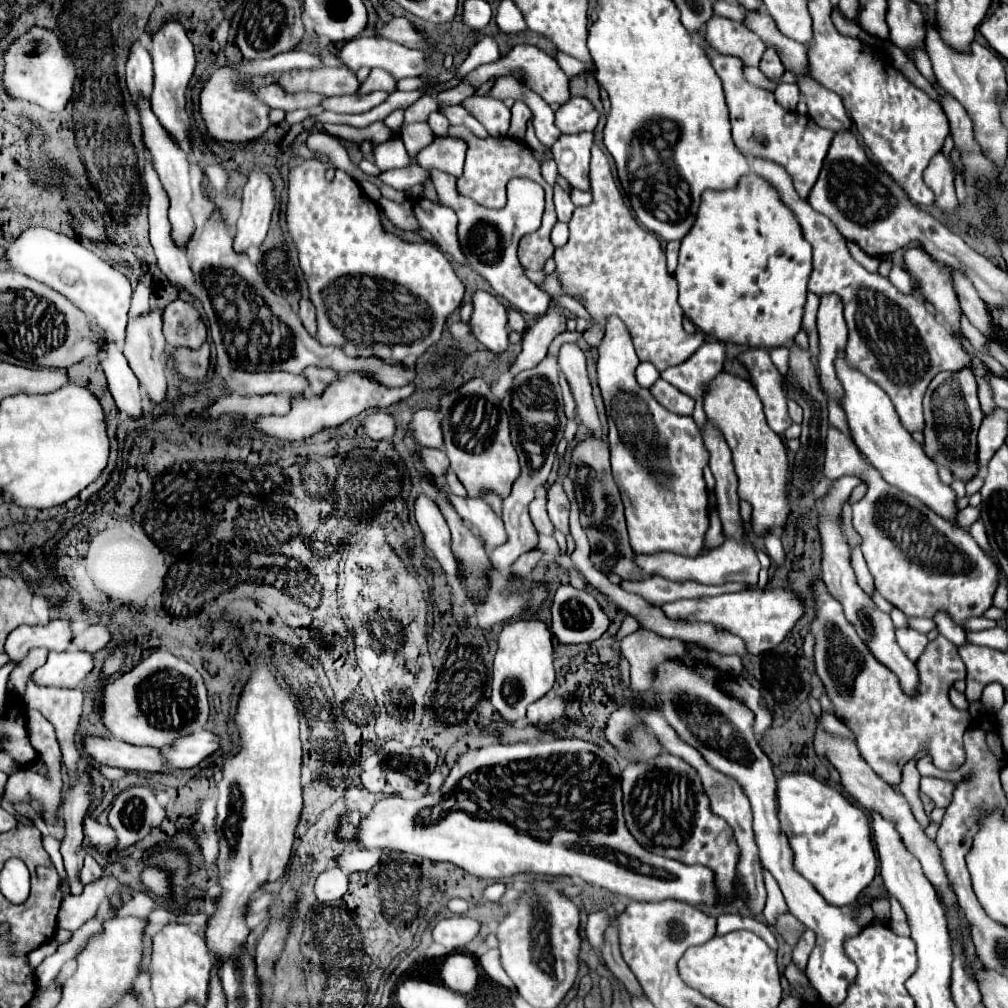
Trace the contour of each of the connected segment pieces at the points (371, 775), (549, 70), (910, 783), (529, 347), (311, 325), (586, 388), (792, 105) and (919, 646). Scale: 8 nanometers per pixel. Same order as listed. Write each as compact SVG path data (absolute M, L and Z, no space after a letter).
M380 766L372 770L362 771L360 779L363 787L368 791L382 791L387 785Z
M521 44L521 46L515 46L505 58L499 58L497 62L491 62L491 64L483 64L479 66L477 70L473 70L471 74L465 76L465 80L469 80L475 88L479 88L483 82L487 82L489 78L495 78L495 76L513 76L513 72L521 72L521 82L531 88L533 92L537 92L547 104L557 104L557 106L563 106L571 100L571 94L569 94L569 78L567 74L559 68L559 64L547 56L545 52L541 52L539 48L535 46L527 46L527 44Z
M921 750L905 768L903 768L903 782L901 782L901 786L899 786L899 790L901 790L901 794L907 798L907 802L911 804L911 810L913 810L913 814L915 814L915 818L923 824L923 826L927 826L929 824L929 818L925 816L925 812L923 812L923 804L921 804L921 800L919 800L919 772L915 770L917 766L917 760L921 758L921 756L925 756L927 754L927 750Z
M551 304L547 314L539 318L537 324L533 324L525 336L523 336L523 350L517 358L517 362L511 366L511 376L517 376L521 370L529 370L537 366L549 350L549 344L553 342L555 336L563 334L567 330L567 316L557 304Z
M303 298L301 304L299 304L299 316L301 316L301 322L303 326L309 330L309 334L315 334L317 332L317 318L315 318L315 306L311 304L309 298Z
M563 344L561 346L559 368L571 386L579 420L593 436L601 438L601 422L599 422L595 402L591 396L591 384L589 384L587 368L585 368L585 354L581 352L581 348L577 344Z
M779 84L773 94L775 94L777 102L779 102L785 110L789 110L789 112L793 112L793 110L797 108L797 102L799 102L799 98L801 98L799 88L797 88L795 84Z
M899 628L897 630L897 642L901 646L901 650L905 652L905 656L911 660L911 662L917 662L917 658L921 656L921 652L925 650L927 646L927 636L921 634L921 632L915 632L911 628Z

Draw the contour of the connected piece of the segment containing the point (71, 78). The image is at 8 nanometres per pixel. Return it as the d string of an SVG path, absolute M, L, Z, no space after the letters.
M31 28L5 54L5 86L11 96L39 104L49 112L61 112L73 96L79 70L63 48L63 42L47 28Z

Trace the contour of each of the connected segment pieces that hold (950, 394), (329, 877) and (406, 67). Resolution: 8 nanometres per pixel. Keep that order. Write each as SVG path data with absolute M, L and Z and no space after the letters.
M971 370L957 374L941 372L929 384L923 398L925 412L925 454L939 466L947 466L951 474L963 482L969 482L979 474L977 462L977 430L983 420L983 410L977 398L977 382Z
M327 868L315 880L315 896L319 904L327 904L329 896L343 896L347 892L349 880L341 868Z
M359 36L341 46L337 52L351 70L359 70L361 66L367 68L385 68L397 80L409 76L421 76L429 68L429 58L421 50L405 48L397 42L385 38L367 38Z

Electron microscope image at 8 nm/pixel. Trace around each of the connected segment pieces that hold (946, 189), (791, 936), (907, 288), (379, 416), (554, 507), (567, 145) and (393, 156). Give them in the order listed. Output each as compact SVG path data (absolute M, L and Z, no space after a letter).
M939 150L933 156L933 162L925 170L925 182L929 188L933 188L937 202L935 206L939 208L941 214L949 214L957 208L957 198L955 198L955 186L953 186L955 174L951 168L949 158Z
M785 914L779 918L779 922L775 924L775 932L783 936L783 940L789 946L795 946L797 940L801 938L801 932L805 930L805 926L801 926L801 922L797 922L797 918L793 918L791 914Z
M891 266L891 272L889 272L889 282L895 286L895 288L899 288L901 292L909 292L911 294L911 276L909 276L909 272L907 270L903 270L901 266Z
M375 412L367 416L363 430L373 440L391 440L395 434L395 418L387 412Z
M557 480L547 490L547 510L553 526L563 534L569 534L569 498L563 492L563 484Z
M581 132L581 134L563 134L553 144L553 158L557 162L559 174L567 178L567 182L587 192L589 190L589 150L593 144L593 134Z
M393 136L391 140L383 142L377 146L377 156L375 156L377 166L385 172L385 170L393 170L393 168L405 168L409 166L409 156L407 150L403 146L401 136Z

